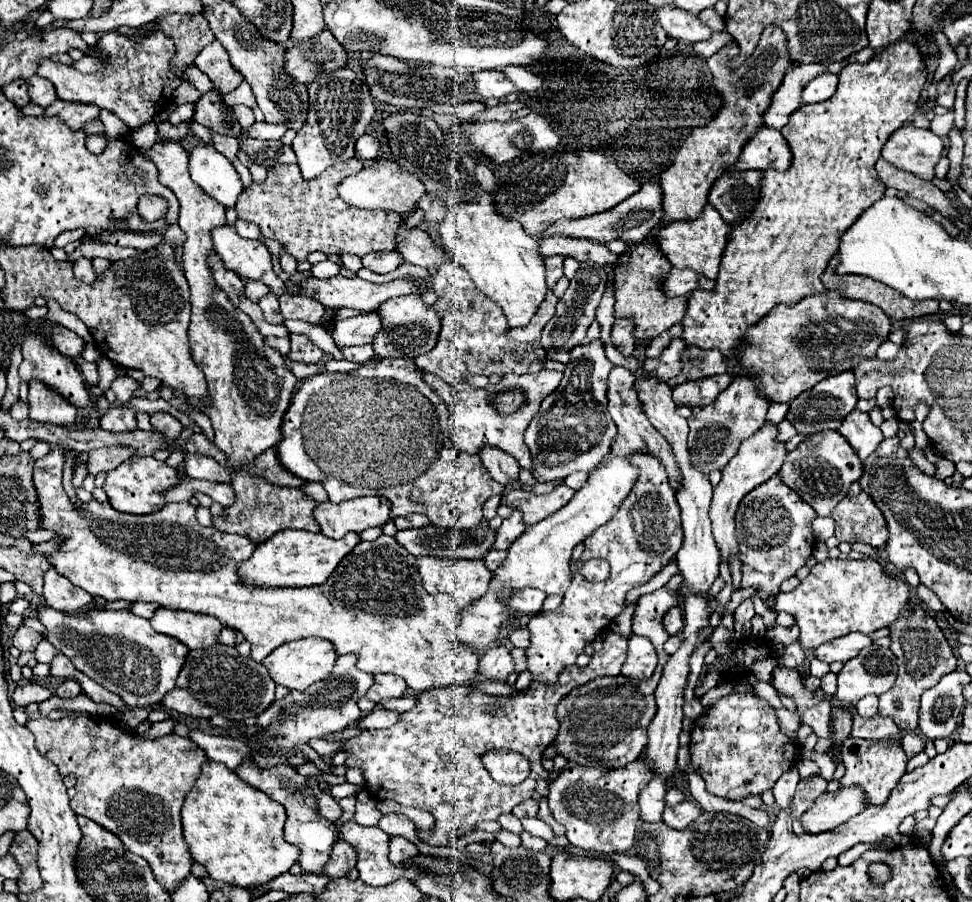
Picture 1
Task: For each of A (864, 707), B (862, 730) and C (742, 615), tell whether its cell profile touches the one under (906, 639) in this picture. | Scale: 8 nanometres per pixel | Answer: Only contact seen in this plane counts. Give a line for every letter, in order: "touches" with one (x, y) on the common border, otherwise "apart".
A: touches (878, 704)
B: touches (891, 719)
C: apart

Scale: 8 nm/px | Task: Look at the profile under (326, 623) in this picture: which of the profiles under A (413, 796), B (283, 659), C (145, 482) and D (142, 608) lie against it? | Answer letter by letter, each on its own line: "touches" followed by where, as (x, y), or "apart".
A: touches (443, 686)
B: touches (300, 639)
C: touches (133, 513)
D: touches (146, 601)

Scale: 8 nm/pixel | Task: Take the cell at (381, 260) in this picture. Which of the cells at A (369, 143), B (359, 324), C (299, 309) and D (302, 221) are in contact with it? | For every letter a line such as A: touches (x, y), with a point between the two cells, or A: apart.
A: apart
B: apart
C: apart
D: touches (378, 251)

